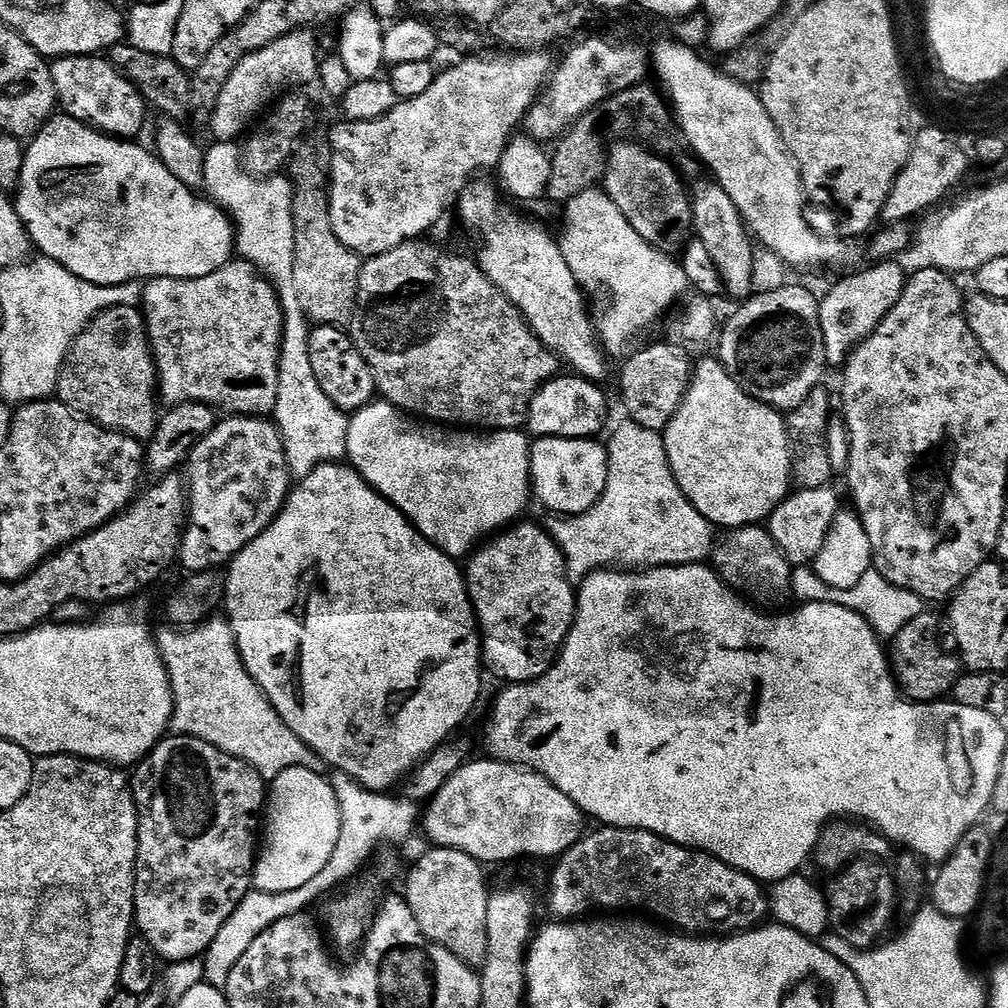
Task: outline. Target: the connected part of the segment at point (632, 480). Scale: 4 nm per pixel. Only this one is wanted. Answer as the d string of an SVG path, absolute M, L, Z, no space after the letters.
M625 419L623 423L624 424L618 425L617 428L613 430L612 441L607 441L606 444L608 450L608 481L606 482L606 490L602 494L600 501L598 501L593 508L586 510L582 514L556 518L553 519L553 524L550 524L552 537L556 539L556 545L562 550L564 560L568 563L568 575L573 578L583 578L592 572L601 570L647 570L650 568L665 568L666 566L698 564L707 561L714 552L714 539L712 540L714 525L706 518L702 518L702 514L698 514L698 510L694 510L694 506L686 498L686 494L682 494L682 490L678 486L678 482L670 470L670 462L666 454L663 435L654 430L646 430L646 426L638 426L629 419Z

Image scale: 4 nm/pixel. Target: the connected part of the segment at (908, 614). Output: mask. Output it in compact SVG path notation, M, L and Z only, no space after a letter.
M796 566L792 569L791 595L797 596L797 601L806 604L846 606L868 619L876 629L877 636L881 638L896 636L898 630L902 630L902 626L906 626L906 622L911 622L914 618L918 618L918 614L926 611L926 601L921 596L910 590L902 590L898 586L894 586L894 582L886 582L886 578L882 578L882 574L875 570L862 574L858 586L850 586L850 590L838 590L826 586L826 582L822 582L822 578L818 578L815 567Z

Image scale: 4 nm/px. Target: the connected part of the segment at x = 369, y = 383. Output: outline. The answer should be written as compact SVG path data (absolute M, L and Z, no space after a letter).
M334 324L315 325L308 333L308 341L310 342L310 350L308 351L310 367L314 369L314 378L318 378L318 386L322 386L326 398L330 398L330 402L334 402L334 406L338 406L338 410L347 414L355 414L377 399L374 374L366 362L366 358L362 358L362 354L356 343L352 341L351 335L343 327Z

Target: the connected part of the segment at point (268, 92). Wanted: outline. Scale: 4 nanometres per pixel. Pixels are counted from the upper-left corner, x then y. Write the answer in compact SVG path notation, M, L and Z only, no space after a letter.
M312 30L291 32L270 42L270 46L242 58L242 62L234 68L234 74L230 74L222 94L218 94L215 108L211 109L211 139L213 141L221 144L239 141L241 139L239 136L243 137L249 131L248 123L256 115L259 117L269 105L279 100L281 96L291 93L293 90L303 89L305 87L303 84L308 84L311 80L313 83L317 79L321 57L316 56L314 33L315 31Z

